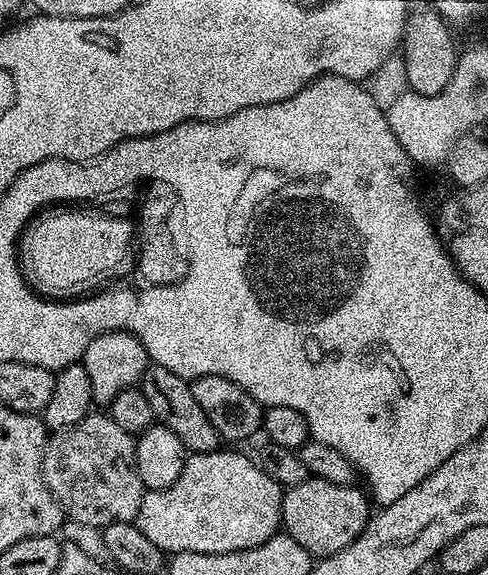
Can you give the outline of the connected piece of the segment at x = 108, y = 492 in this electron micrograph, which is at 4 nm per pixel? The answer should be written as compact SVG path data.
M101 412L88 414L77 425L56 431L48 439L47 446L43 450L42 474L45 476L46 486L53 492L54 498L58 500L59 506L69 520L100 529L109 523L135 520L145 493L136 464L135 443L134 435L125 432L110 415Z

